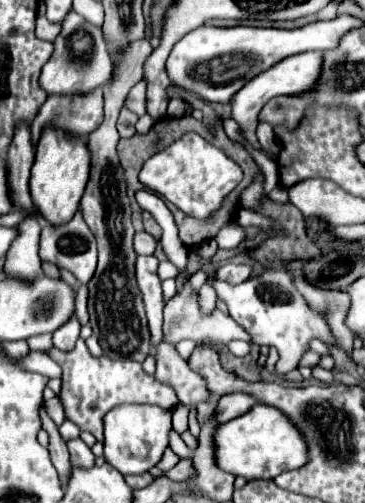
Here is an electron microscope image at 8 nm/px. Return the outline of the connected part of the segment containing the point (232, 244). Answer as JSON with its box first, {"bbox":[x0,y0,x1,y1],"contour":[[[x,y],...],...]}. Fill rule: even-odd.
{"bbox":[215,223,245,250],"contour":[[[232,223],[221,228],[215,240],[219,248],[228,250],[237,247],[245,237],[244,228],[237,223]]]}

